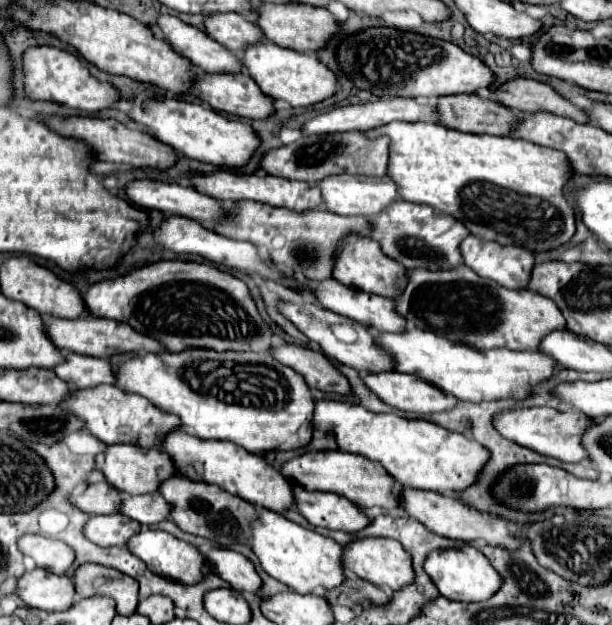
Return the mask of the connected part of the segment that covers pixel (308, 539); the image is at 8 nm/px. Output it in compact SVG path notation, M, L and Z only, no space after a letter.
M259 510L259 518L253 522L251 548L261 560L263 570L287 584L299 594L313 594L321 590L333 590L345 582L343 572L343 546L333 538L321 536L315 530L307 530L277 512Z

